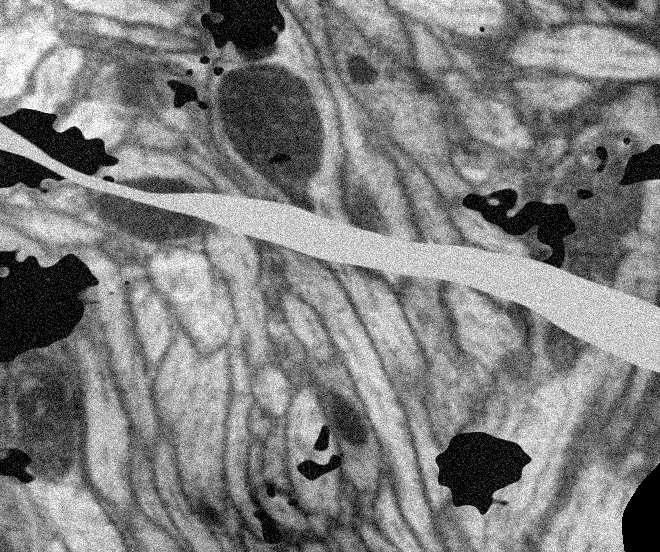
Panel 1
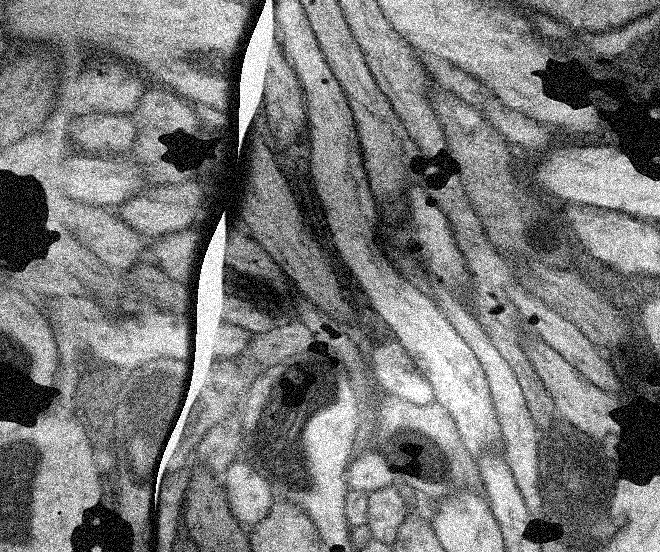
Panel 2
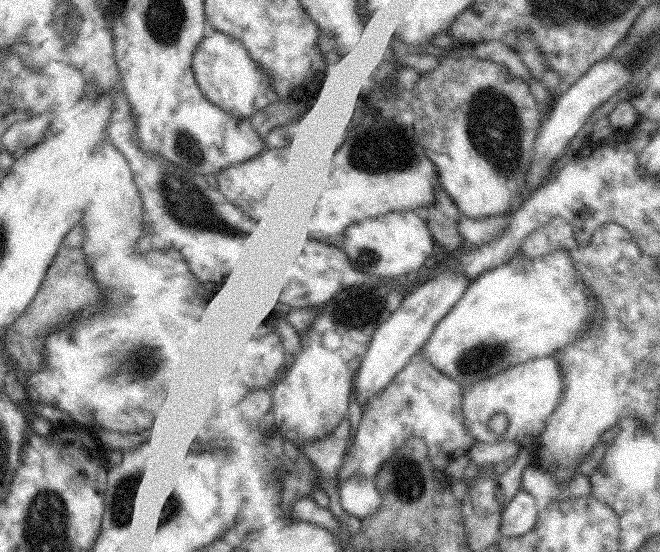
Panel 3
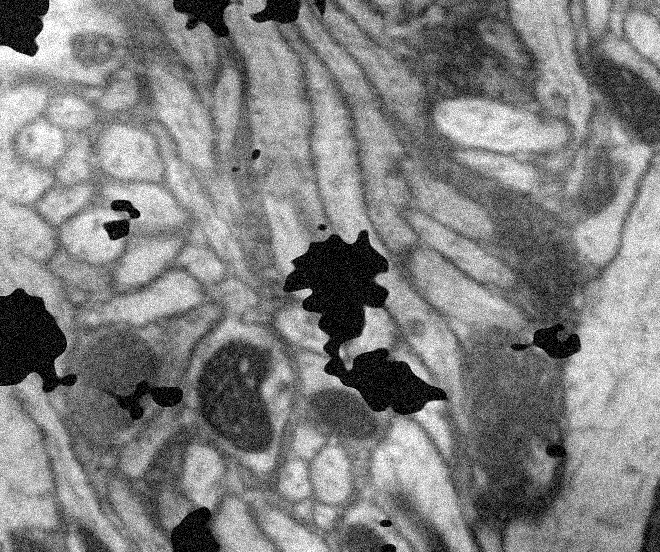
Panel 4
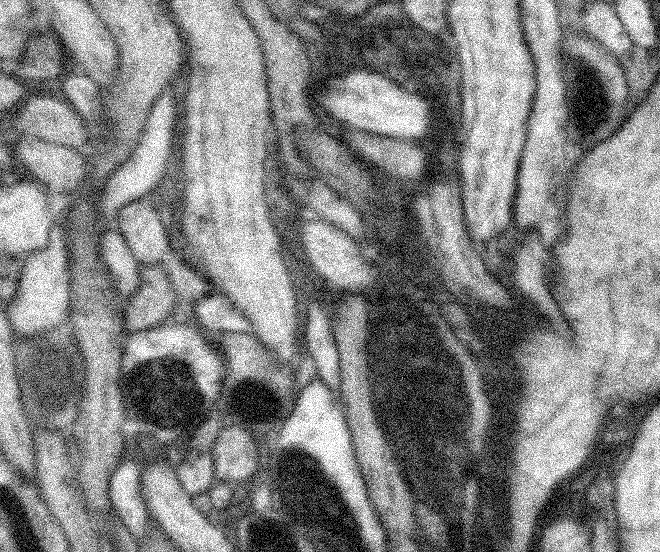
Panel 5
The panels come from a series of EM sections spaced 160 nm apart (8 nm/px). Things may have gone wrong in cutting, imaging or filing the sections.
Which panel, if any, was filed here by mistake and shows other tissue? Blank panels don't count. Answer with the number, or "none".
3

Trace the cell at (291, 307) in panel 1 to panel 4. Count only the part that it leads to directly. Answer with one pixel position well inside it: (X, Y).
(299, 326)

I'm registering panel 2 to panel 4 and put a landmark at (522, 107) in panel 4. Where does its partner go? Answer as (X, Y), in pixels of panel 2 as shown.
(600, 155)

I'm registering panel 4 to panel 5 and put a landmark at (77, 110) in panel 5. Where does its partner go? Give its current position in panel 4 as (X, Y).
(139, 135)

